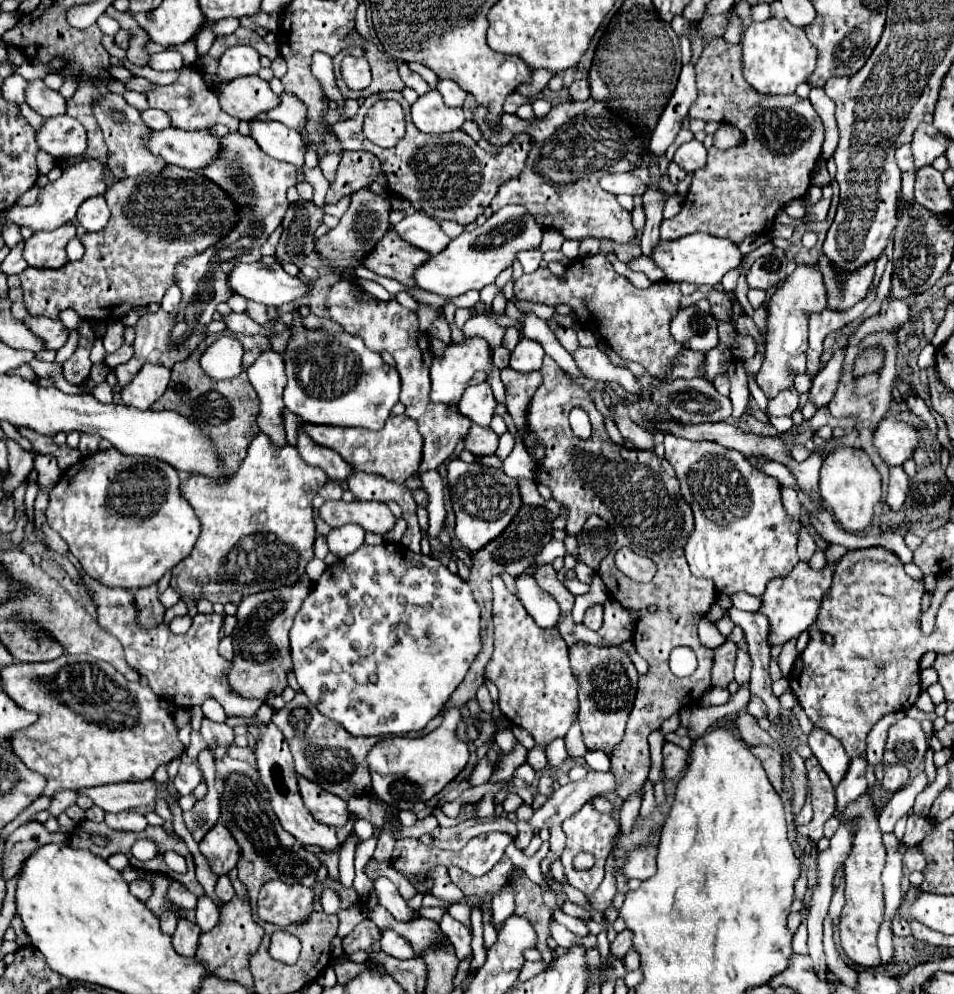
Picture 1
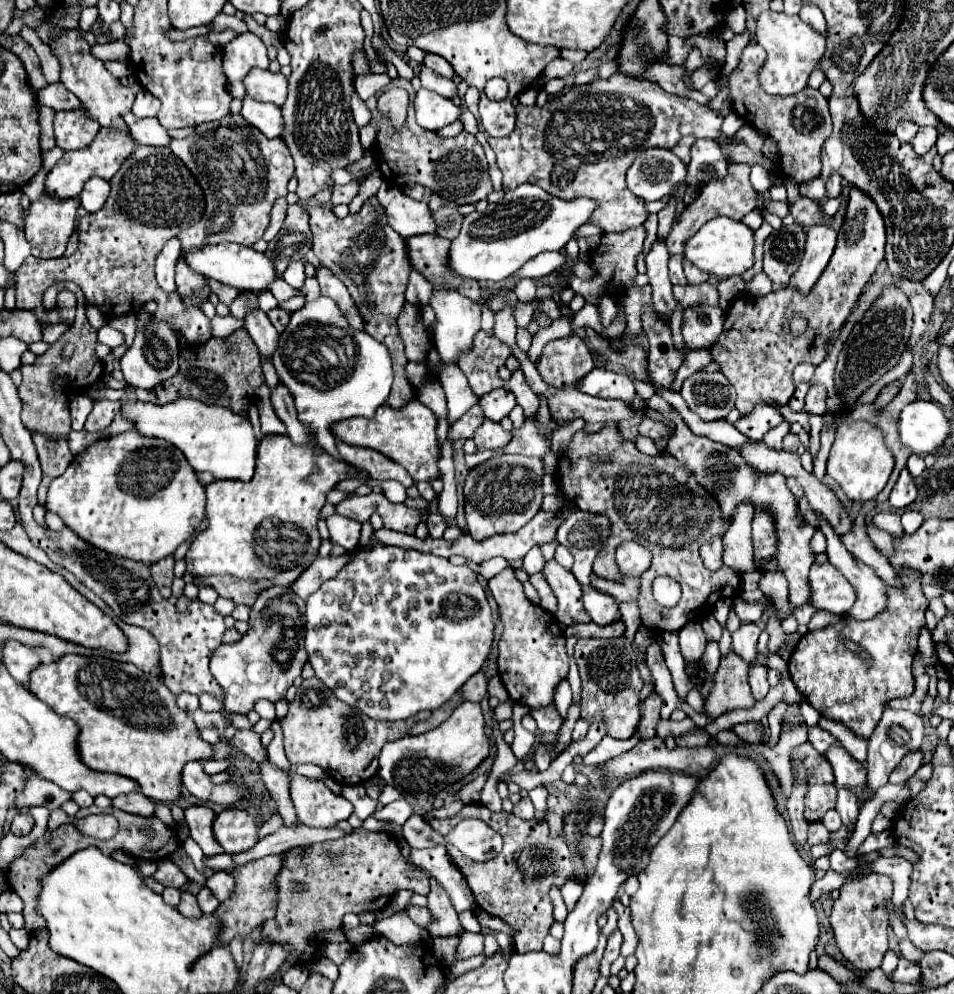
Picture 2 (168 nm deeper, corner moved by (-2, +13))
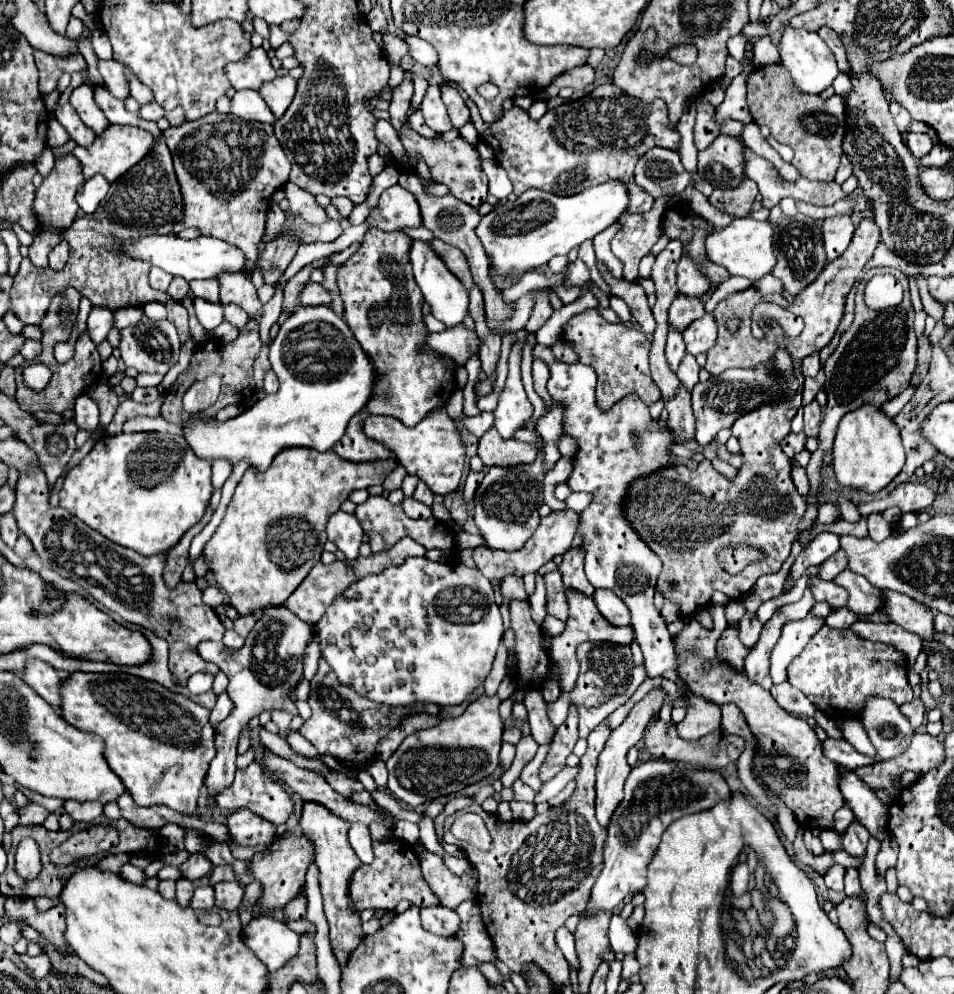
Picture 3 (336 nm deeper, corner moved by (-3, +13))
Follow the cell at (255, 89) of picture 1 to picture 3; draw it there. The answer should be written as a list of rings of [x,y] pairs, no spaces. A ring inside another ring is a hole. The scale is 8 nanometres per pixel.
[[[289,75],[275,77],[273,81],[267,81],[265,85],[261,85],[259,95],[265,99],[265,103],[269,105],[273,115],[281,117],[287,111],[287,107],[291,105],[295,87],[297,87],[297,83],[293,77],[289,77]]]

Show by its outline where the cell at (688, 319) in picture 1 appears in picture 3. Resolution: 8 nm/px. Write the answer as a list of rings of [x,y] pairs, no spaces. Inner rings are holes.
[[[707,313],[705,317],[693,321],[693,325],[689,325],[689,329],[683,331],[683,339],[687,345],[687,353],[707,353],[717,341],[717,323],[713,313]]]

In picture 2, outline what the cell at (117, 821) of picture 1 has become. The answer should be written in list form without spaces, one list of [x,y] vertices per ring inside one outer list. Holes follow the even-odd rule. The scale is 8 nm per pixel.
[[[140,791],[118,795],[116,799],[112,799],[112,807],[122,809],[122,811],[132,813],[132,815],[140,815],[140,817],[152,817],[154,815],[154,803],[148,801],[148,797],[144,797]]]

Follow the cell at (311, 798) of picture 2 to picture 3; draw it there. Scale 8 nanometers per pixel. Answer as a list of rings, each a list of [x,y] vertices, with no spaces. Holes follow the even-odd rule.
[[[313,801],[303,803],[299,825],[315,849],[315,863],[321,871],[319,881],[321,881],[321,893],[323,893],[323,903],[325,903],[325,915],[329,921],[329,931],[331,931],[333,953],[339,959],[341,967],[345,967],[349,953],[363,941],[359,915],[353,913],[353,909],[349,909],[351,899],[347,895],[347,883],[349,883],[353,871],[361,865],[359,857],[355,855],[355,851],[347,839],[347,831],[351,825],[349,825],[349,821],[341,821],[341,817],[333,817],[333,813],[329,813],[329,809],[323,809],[321,805],[317,805]]]

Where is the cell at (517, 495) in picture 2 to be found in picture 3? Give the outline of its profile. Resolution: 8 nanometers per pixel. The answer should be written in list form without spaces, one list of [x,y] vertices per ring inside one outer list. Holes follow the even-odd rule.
[[[537,447],[537,461],[531,465],[491,467],[479,483],[473,497],[473,517],[489,549],[515,551],[533,535],[539,525],[539,507],[543,503],[543,449]]]

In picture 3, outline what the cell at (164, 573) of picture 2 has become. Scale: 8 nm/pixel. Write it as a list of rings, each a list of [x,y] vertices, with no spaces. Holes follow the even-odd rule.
[[[207,511],[207,513],[203,515],[203,519],[201,519],[195,527],[191,527],[191,529],[181,537],[181,541],[179,541],[173,549],[169,549],[167,561],[165,561],[165,573],[163,573],[165,585],[169,585],[169,589],[171,589],[171,587],[175,589],[177,583],[181,581],[181,573],[183,573],[183,569],[187,567],[187,563],[189,563],[189,543],[191,543],[191,539],[209,523],[209,519],[211,519],[211,511]]]

